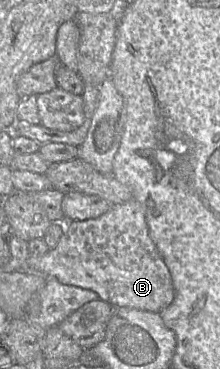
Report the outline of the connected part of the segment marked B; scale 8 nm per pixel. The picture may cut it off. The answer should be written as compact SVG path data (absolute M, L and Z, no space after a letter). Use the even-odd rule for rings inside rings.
M134 198L113 205L97 218L66 221L65 230L55 248L41 256L30 254L27 268L46 277L55 277L60 283L89 289L99 298L115 307L128 307L151 312L161 312L175 297L170 271L151 239L144 206Z

